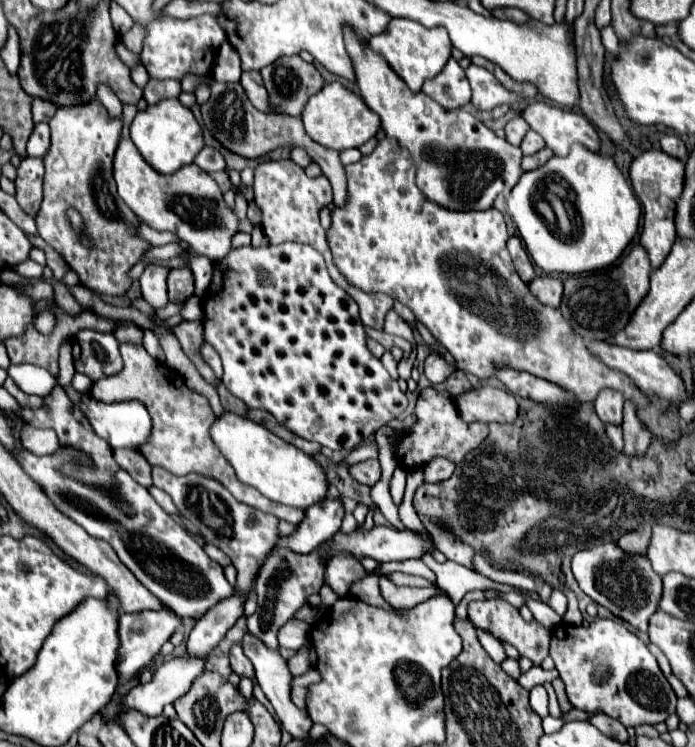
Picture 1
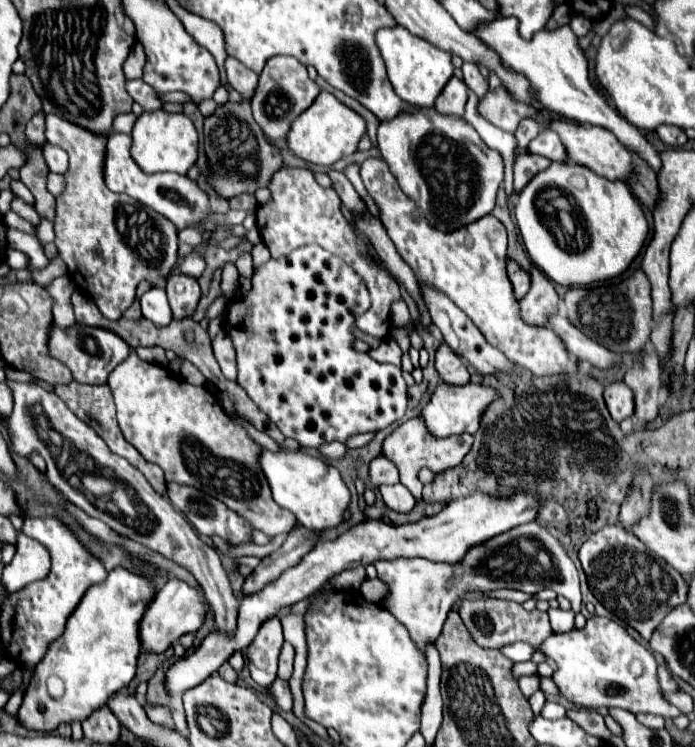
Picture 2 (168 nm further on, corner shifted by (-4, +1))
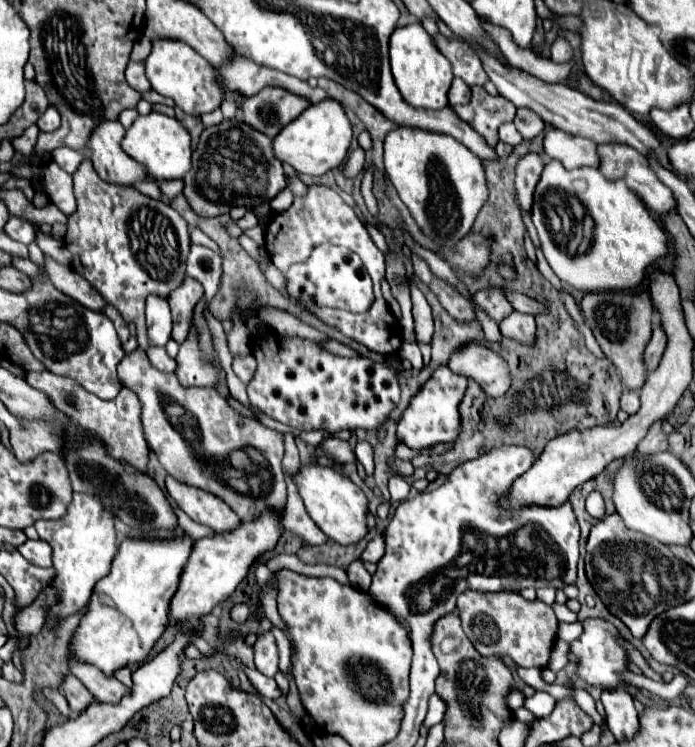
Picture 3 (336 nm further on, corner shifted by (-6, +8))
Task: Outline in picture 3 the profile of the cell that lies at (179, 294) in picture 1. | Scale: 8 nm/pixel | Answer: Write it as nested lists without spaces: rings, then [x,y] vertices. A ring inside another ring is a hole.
[[[185,276],[183,284],[167,296],[173,312],[173,340],[177,344],[181,344],[189,334],[189,316],[193,316],[193,310],[201,298],[203,286],[191,276]]]

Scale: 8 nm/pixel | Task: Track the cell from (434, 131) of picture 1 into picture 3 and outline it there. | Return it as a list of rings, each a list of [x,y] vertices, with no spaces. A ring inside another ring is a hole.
[[[409,126],[393,128],[385,138],[385,170],[399,198],[431,240],[461,240],[489,198],[481,158],[453,136],[443,136],[441,132]]]

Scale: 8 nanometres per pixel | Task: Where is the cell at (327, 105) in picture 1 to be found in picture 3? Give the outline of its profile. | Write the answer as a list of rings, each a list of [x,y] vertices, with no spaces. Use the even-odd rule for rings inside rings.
[[[325,98],[309,106],[305,112],[301,112],[297,120],[281,128],[281,132],[273,140],[273,150],[281,162],[291,164],[297,172],[309,176],[321,176],[345,160],[351,140],[353,140],[353,126],[343,106],[333,98]]]

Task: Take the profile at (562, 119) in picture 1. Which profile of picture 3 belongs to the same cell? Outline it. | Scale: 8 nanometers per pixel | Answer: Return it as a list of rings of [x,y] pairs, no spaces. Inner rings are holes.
[[[601,144],[597,146],[599,152],[599,172],[609,178],[609,180],[625,180],[625,184],[629,184],[629,188],[633,188],[633,192],[637,192],[637,196],[655,212],[655,214],[665,214],[667,210],[675,208],[675,198],[671,194],[671,190],[655,176],[655,172],[649,168],[647,160],[635,152],[633,148],[629,148],[627,144]]]

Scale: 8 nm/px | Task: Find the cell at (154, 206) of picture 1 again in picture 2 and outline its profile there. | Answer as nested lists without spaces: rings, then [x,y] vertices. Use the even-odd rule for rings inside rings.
[[[111,133],[107,137],[105,161],[103,161],[103,179],[111,191],[125,193],[125,195],[137,199],[139,203],[159,211],[161,215],[171,219],[179,229],[183,229],[187,225],[201,223],[203,219],[209,217],[209,197],[205,191],[201,191],[197,187],[195,181],[187,179],[185,175],[175,175],[175,173],[155,173],[155,175],[143,173],[135,165],[135,161],[131,159],[129,145],[131,145],[131,137],[125,133]]]

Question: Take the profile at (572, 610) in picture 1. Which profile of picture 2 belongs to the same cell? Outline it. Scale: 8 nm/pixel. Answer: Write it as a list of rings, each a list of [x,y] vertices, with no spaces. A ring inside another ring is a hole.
[[[539,523],[519,525],[505,531],[485,543],[473,545],[465,557],[457,563],[435,563],[429,559],[391,559],[375,561],[377,577],[387,585],[387,595],[383,597],[383,607],[401,621],[415,643],[415,647],[425,655],[427,645],[435,643],[439,637],[447,613],[453,605],[467,593],[487,593],[493,589],[519,589],[525,593],[539,593],[543,587],[553,589],[571,601],[573,611],[581,609],[579,573],[565,547]]]

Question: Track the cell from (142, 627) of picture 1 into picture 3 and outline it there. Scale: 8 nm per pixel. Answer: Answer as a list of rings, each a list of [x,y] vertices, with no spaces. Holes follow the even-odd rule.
[[[265,512],[259,520],[243,522],[233,532],[223,532],[223,534],[217,534],[215,538],[197,540],[181,572],[177,592],[169,602],[169,624],[183,624],[189,618],[203,618],[211,614],[211,610],[217,604],[227,600],[237,588],[237,584],[247,576],[247,570],[253,564],[253,560],[261,552],[271,550],[275,546],[279,538],[279,526],[281,526],[281,520],[273,512]]]

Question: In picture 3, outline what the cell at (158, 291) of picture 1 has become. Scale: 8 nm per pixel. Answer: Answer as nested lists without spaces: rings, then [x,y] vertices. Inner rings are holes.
[[[147,296],[147,332],[151,346],[165,346],[171,338],[171,308],[163,296]]]

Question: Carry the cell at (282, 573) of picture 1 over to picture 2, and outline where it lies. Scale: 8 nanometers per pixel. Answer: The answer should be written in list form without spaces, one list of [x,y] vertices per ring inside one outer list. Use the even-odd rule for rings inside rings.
[[[269,619],[259,629],[253,643],[247,647],[247,659],[249,659],[249,671],[251,677],[263,685],[269,687],[273,679],[277,677],[277,657],[283,647],[283,631],[279,619]]]

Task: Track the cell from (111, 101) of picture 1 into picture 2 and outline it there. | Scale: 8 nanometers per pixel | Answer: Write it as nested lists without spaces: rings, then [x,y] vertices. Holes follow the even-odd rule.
[[[115,117],[115,121],[113,121],[113,131],[121,131],[121,133],[131,133],[131,129],[133,129],[133,123],[135,123],[135,119],[137,117]]]

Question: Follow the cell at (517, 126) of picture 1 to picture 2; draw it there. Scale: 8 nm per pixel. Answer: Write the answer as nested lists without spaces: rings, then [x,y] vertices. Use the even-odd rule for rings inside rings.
[[[523,119],[515,131],[521,149],[525,149],[537,135],[539,135],[539,125],[535,123],[535,119]]]

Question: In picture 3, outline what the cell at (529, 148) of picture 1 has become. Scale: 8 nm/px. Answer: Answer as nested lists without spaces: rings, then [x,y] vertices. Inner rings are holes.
[[[551,128],[545,132],[545,154],[553,160],[559,160],[565,168],[577,166],[599,166],[597,144],[593,140],[573,136]]]

